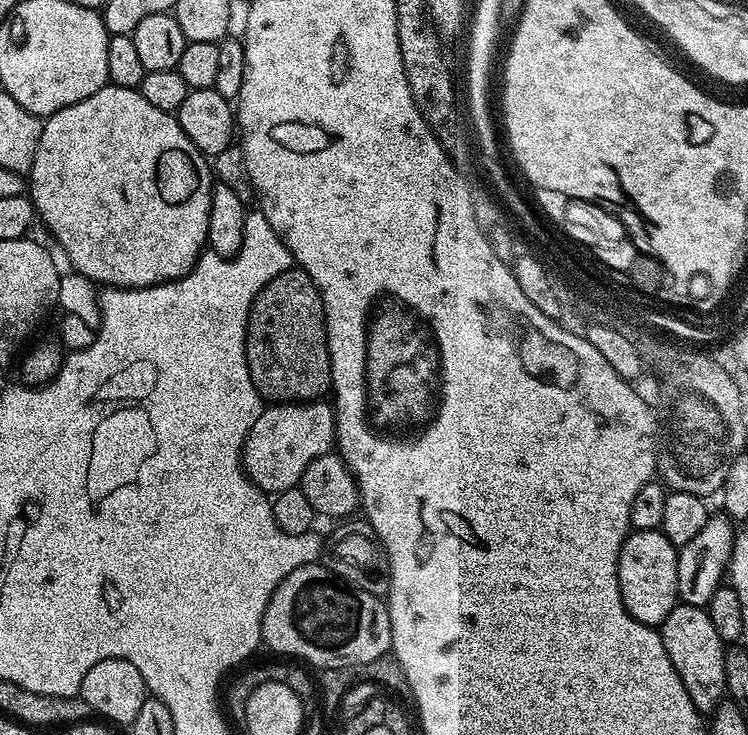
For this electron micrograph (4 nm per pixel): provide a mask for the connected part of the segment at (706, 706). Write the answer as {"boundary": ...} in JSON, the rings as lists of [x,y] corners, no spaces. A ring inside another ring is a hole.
{"boundary":[[[677,603],[664,623],[659,625],[658,631],[662,646],[666,646],[666,654],[670,654],[670,662],[674,662],[674,670],[678,670],[678,678],[682,678],[682,686],[686,686],[686,694],[690,694],[690,702],[694,702],[697,712],[715,712],[728,691],[724,661],[726,645],[718,638],[718,630],[714,630],[707,607]]]}

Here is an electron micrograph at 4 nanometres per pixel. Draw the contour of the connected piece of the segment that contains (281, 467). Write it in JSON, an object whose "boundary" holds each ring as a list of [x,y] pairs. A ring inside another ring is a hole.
{"boundary":[[[327,399],[309,400],[295,404],[273,403],[261,411],[258,422],[244,440],[244,473],[252,483],[259,486],[265,494],[285,492],[299,485],[303,471],[320,455],[331,453],[336,438],[336,414]]]}

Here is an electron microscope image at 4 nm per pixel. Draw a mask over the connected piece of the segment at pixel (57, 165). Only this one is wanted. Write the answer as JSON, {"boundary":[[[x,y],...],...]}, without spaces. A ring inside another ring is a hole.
{"boundary":[[[109,83],[100,88],[90,98],[82,98],[82,102],[74,102],[43,121],[42,138],[38,142],[38,154],[34,158],[34,166],[30,173],[30,199],[35,215],[44,219],[52,236],[64,247],[68,260],[75,271],[80,272],[87,280],[100,286],[113,288],[148,288],[152,284],[175,282],[186,275],[205,251],[208,243],[208,223],[210,222],[210,206],[212,205],[212,189],[214,173],[209,157],[186,138],[182,126],[171,112],[158,110],[158,106],[150,106],[146,98],[142,98],[139,90],[119,88]]]}

